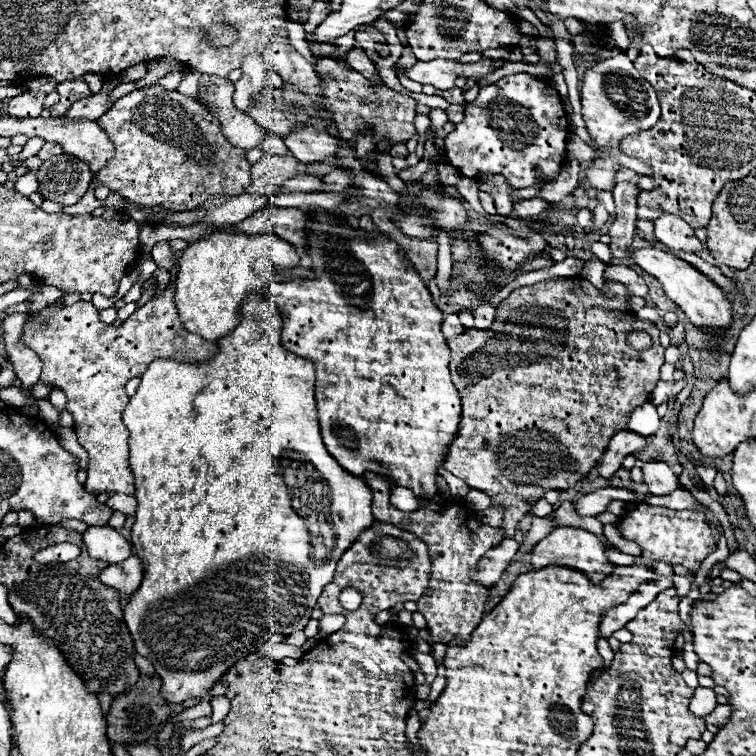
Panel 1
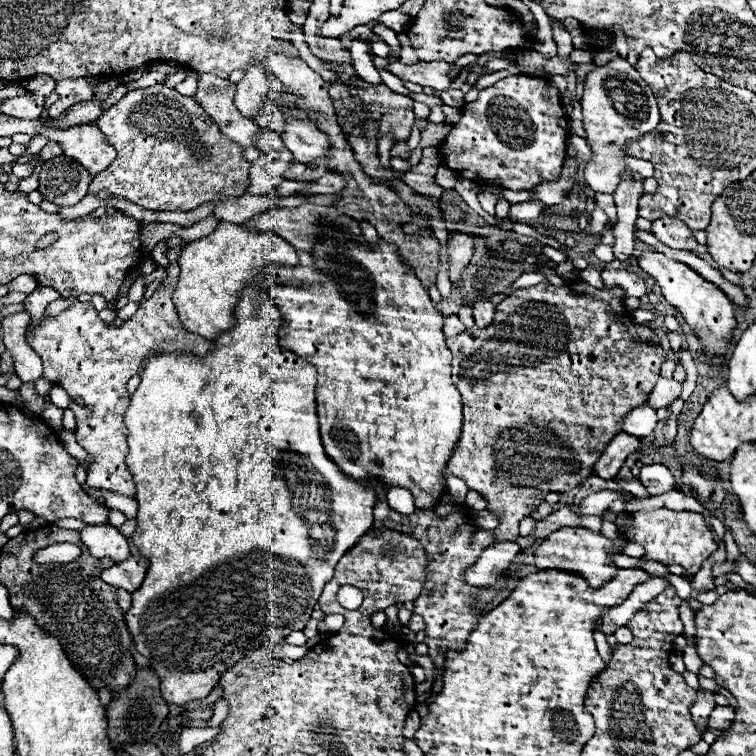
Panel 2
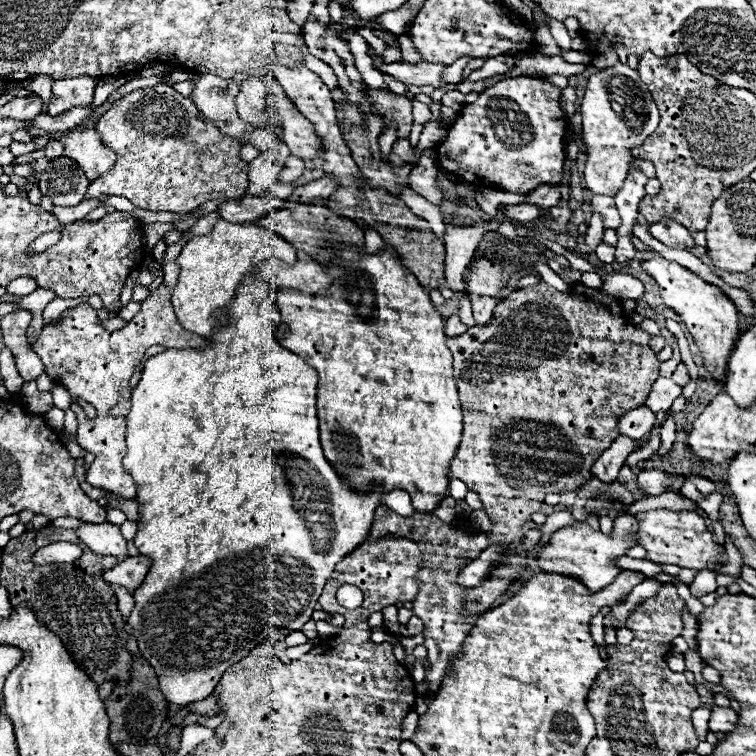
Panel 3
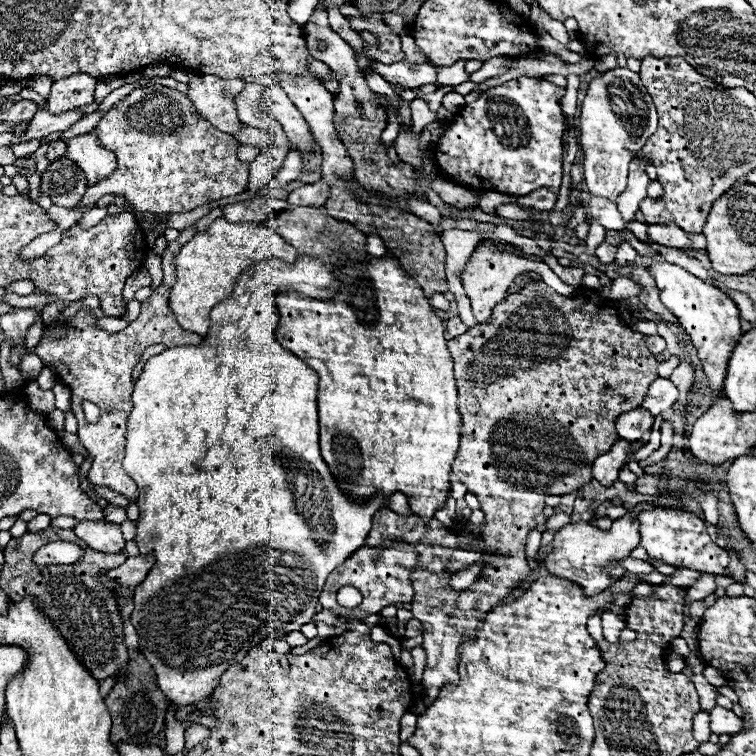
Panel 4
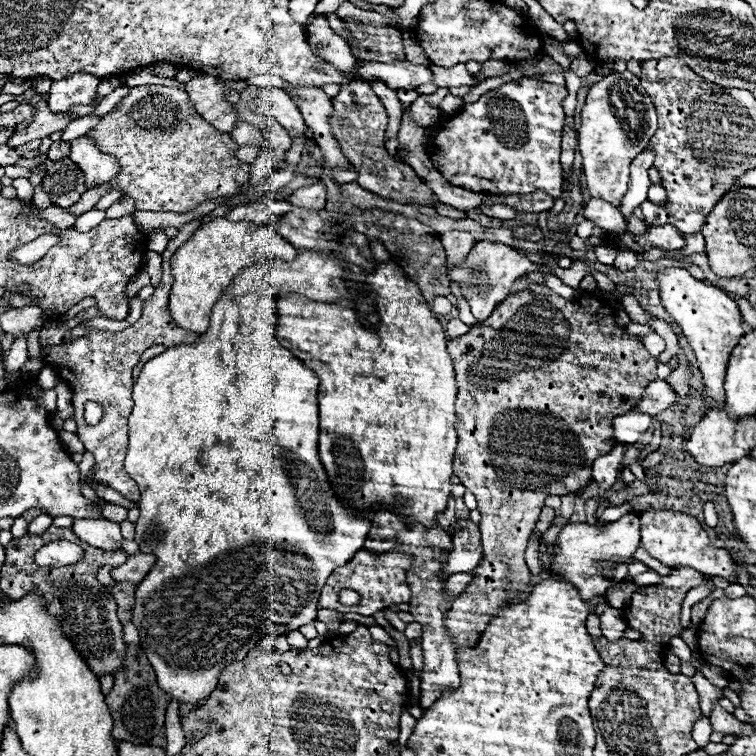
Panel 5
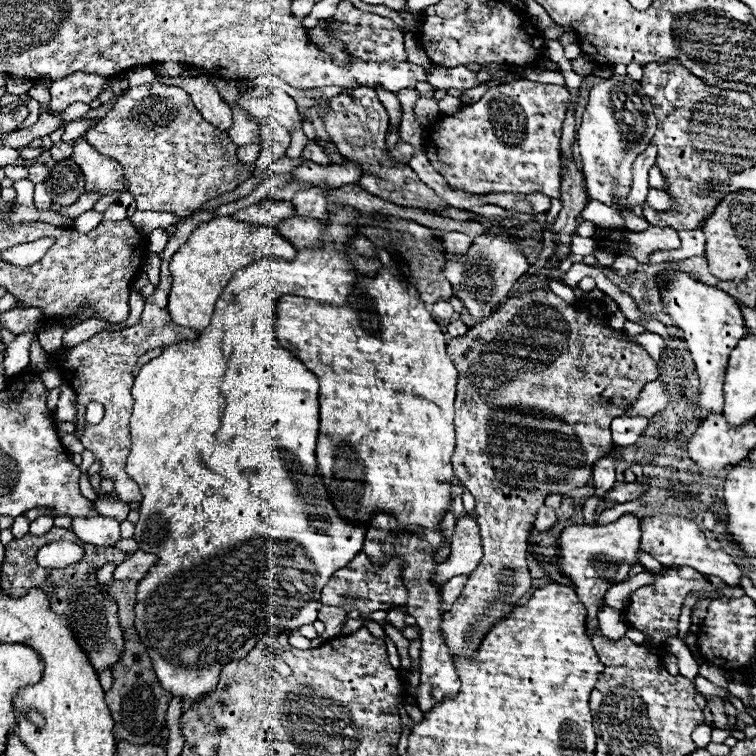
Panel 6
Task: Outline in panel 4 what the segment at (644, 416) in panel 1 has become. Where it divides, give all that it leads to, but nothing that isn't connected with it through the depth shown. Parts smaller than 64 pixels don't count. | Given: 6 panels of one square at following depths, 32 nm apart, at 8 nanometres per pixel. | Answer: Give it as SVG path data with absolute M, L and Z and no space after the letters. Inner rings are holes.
M636 408L636 410L624 412L622 416L616 418L616 434L622 440L636 442L642 438L644 432L648 432L652 428L652 422L654 422L654 416L650 412Z

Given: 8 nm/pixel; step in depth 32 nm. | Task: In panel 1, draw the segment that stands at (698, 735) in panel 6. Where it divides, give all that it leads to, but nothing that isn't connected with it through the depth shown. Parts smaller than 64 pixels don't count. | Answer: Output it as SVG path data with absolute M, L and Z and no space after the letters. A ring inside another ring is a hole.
M696 688L694 698L690 702L690 712L696 718L706 718L716 708L716 692L710 688Z

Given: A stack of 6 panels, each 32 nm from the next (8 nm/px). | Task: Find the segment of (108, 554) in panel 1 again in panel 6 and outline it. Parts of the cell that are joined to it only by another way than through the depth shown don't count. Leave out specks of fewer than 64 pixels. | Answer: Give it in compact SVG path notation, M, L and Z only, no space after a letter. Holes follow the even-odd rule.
M78 516L72 520L72 532L82 542L94 546L114 546L120 540L120 522L110 520L108 516Z

